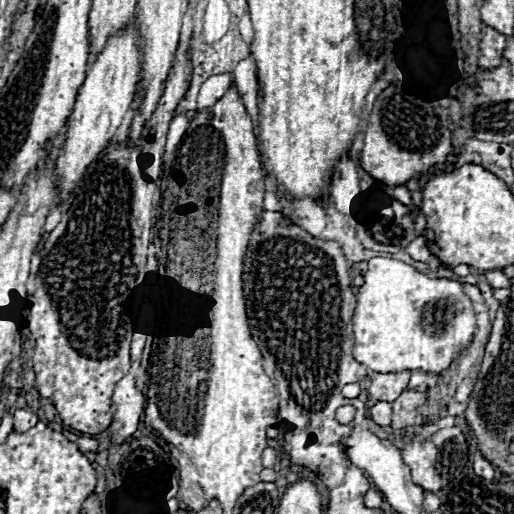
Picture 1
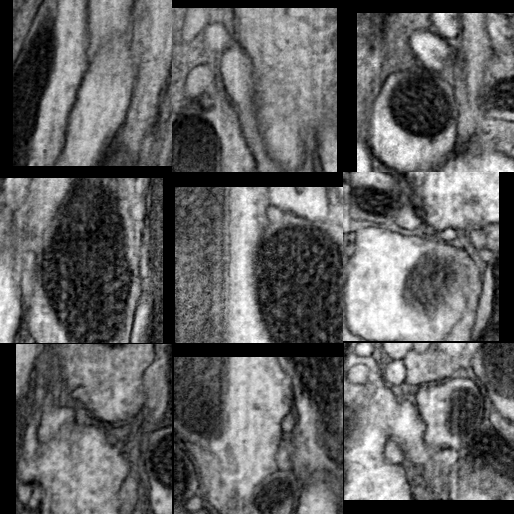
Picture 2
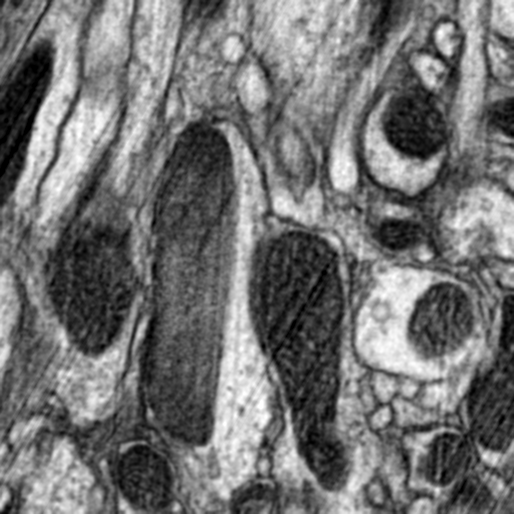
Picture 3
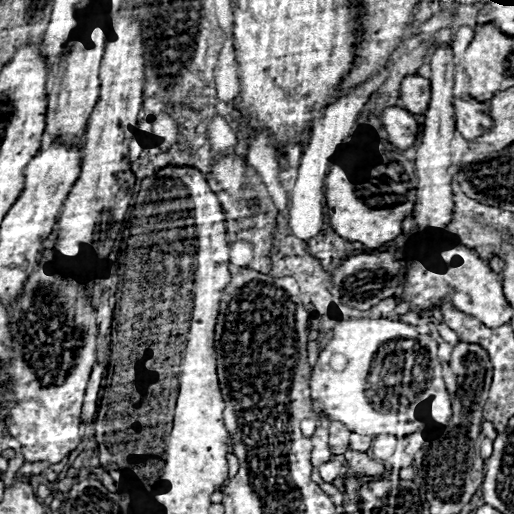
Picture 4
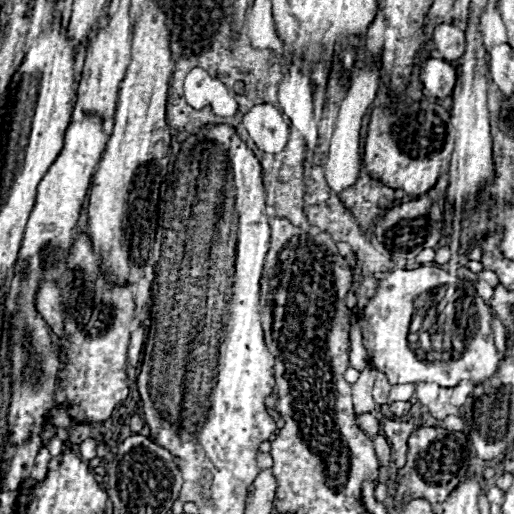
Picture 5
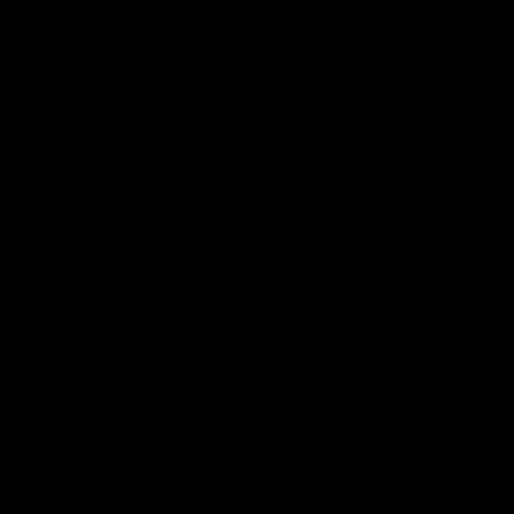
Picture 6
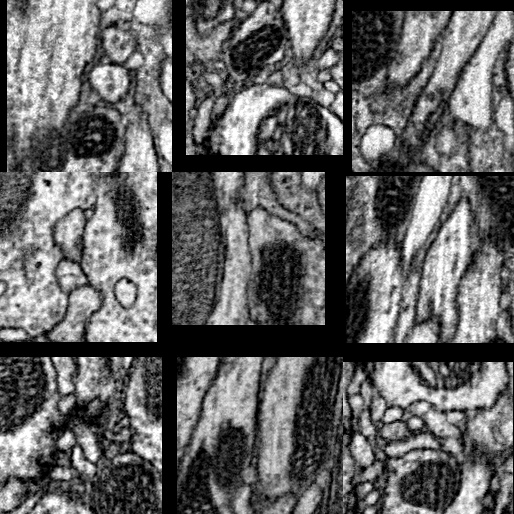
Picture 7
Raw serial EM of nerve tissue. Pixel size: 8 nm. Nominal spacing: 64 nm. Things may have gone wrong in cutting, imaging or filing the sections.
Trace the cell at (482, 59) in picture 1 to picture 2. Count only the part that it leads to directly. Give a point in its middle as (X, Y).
(500, 27)

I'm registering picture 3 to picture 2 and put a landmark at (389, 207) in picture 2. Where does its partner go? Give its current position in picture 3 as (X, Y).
(404, 239)

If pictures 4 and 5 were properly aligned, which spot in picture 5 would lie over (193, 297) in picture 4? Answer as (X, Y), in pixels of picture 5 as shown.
(233, 252)

